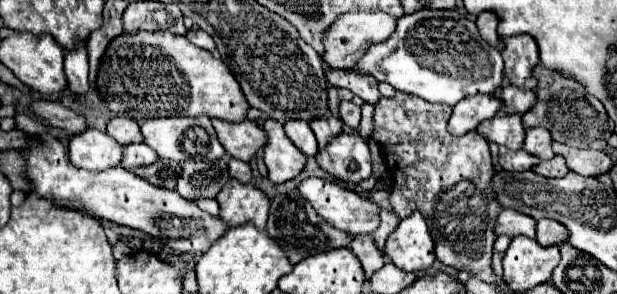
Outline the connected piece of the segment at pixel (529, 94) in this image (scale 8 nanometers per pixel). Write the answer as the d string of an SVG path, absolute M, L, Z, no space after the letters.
M508 85L502 89L502 101L504 101L504 109L508 113L524 115L534 105L536 93L534 91L522 91L514 85Z

